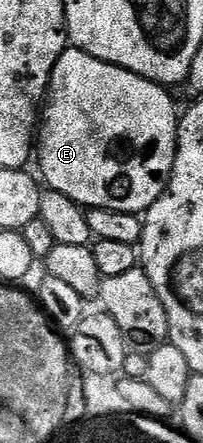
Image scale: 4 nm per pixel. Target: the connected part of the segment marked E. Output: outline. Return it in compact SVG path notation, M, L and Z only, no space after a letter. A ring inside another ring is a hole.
M67 47L61 58L57 58L37 128L37 160L39 156L42 183L84 209L146 213L167 189L177 150L180 113L175 112L175 104L167 92L170 91L164 85L93 58L77 47Z

